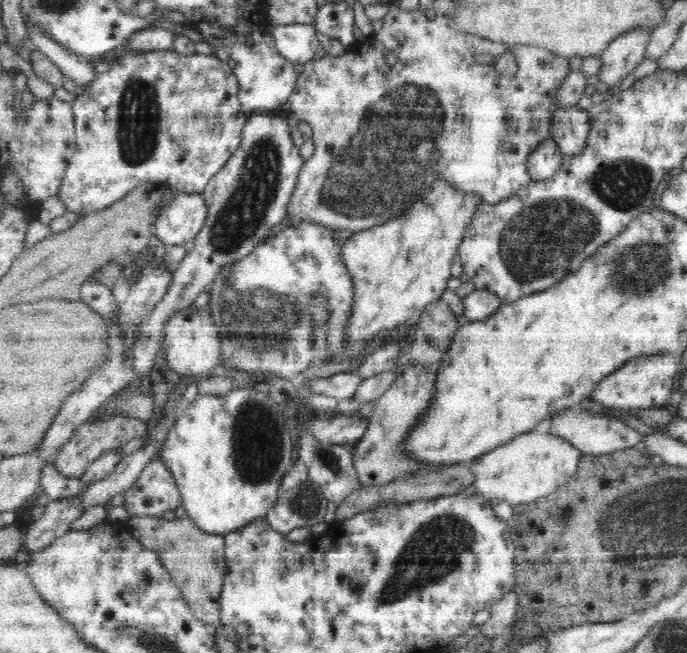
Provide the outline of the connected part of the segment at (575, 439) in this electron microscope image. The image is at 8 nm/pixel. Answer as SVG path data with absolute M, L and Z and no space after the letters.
M582 408L564 409L551 417L550 434L559 438L564 438L574 447L578 448L582 454L608 454L624 448L639 447L645 435L638 430L631 428L622 419L612 419L602 417L602 415L592 415Z

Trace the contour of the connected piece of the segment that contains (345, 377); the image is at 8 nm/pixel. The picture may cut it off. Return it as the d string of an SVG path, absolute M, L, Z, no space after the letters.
M358 371L342 372L326 378L317 378L312 382L311 390L314 395L322 393L339 401L348 400L354 397L360 382L362 382L362 377Z

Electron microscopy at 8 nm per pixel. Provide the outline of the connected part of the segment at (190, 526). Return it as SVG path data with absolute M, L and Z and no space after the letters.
M131 516L125 524L130 528L134 539L138 539L144 547L158 553L160 562L180 589L194 616L210 629L222 629L220 594L214 592L221 593L225 584L225 536L204 533L188 517L182 520L164 520L161 516Z

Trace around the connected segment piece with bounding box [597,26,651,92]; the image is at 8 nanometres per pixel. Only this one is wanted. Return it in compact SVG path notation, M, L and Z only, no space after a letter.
M640 26L624 36L612 39L600 56L602 66L597 74L597 87L601 92L610 91L609 87L618 84L645 58L651 30Z

